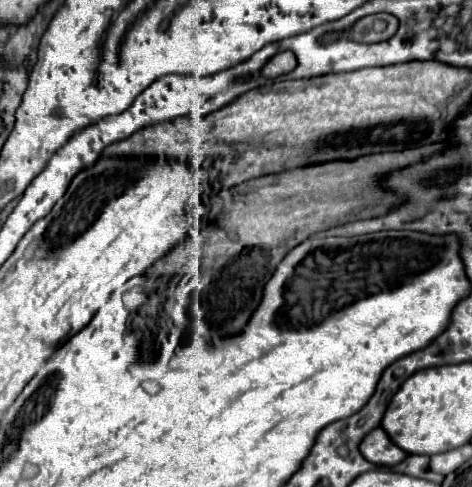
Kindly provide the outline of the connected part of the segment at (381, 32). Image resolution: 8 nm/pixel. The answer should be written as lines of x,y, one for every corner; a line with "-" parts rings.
372,14
366,18
360,18
354,28
352,36
358,42
382,42
396,34
398,20
392,14

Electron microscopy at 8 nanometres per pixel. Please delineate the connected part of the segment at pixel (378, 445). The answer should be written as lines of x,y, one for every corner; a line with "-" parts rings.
374,428
374,432
368,432
360,444
362,456
378,466
394,466
406,458
406,452
392,444
392,440
386,436
382,428

